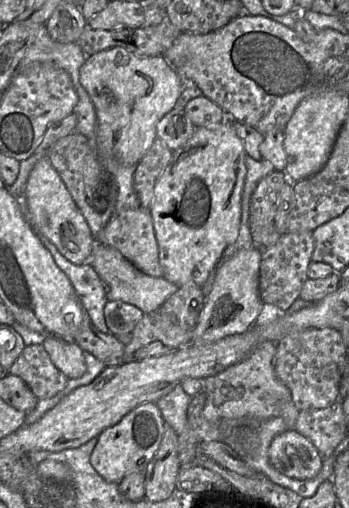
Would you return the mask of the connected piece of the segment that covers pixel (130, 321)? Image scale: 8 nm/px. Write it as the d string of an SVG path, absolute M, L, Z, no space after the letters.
M108 300L104 307L108 332L116 337L131 334L143 316L141 309L122 301Z

